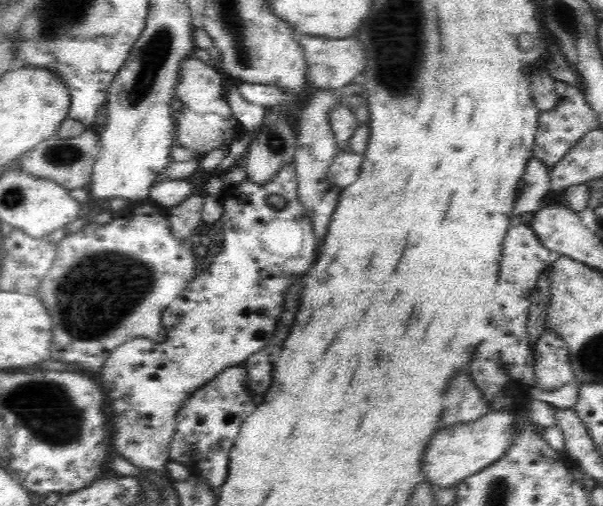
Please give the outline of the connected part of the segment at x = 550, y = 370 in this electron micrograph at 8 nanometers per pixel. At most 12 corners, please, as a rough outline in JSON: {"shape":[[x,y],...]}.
{"shape":[[545,329],[535,343],[537,389],[575,383],[569,347]]}

